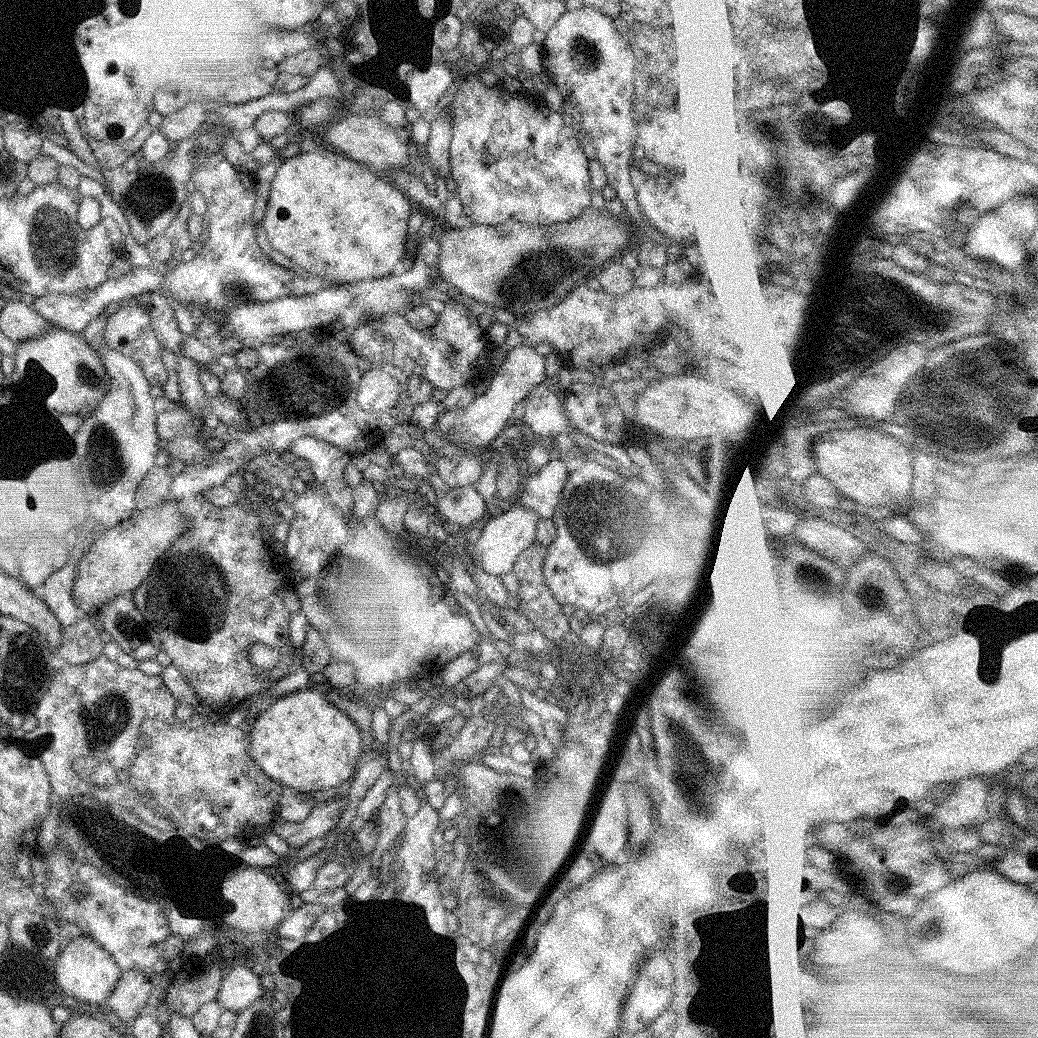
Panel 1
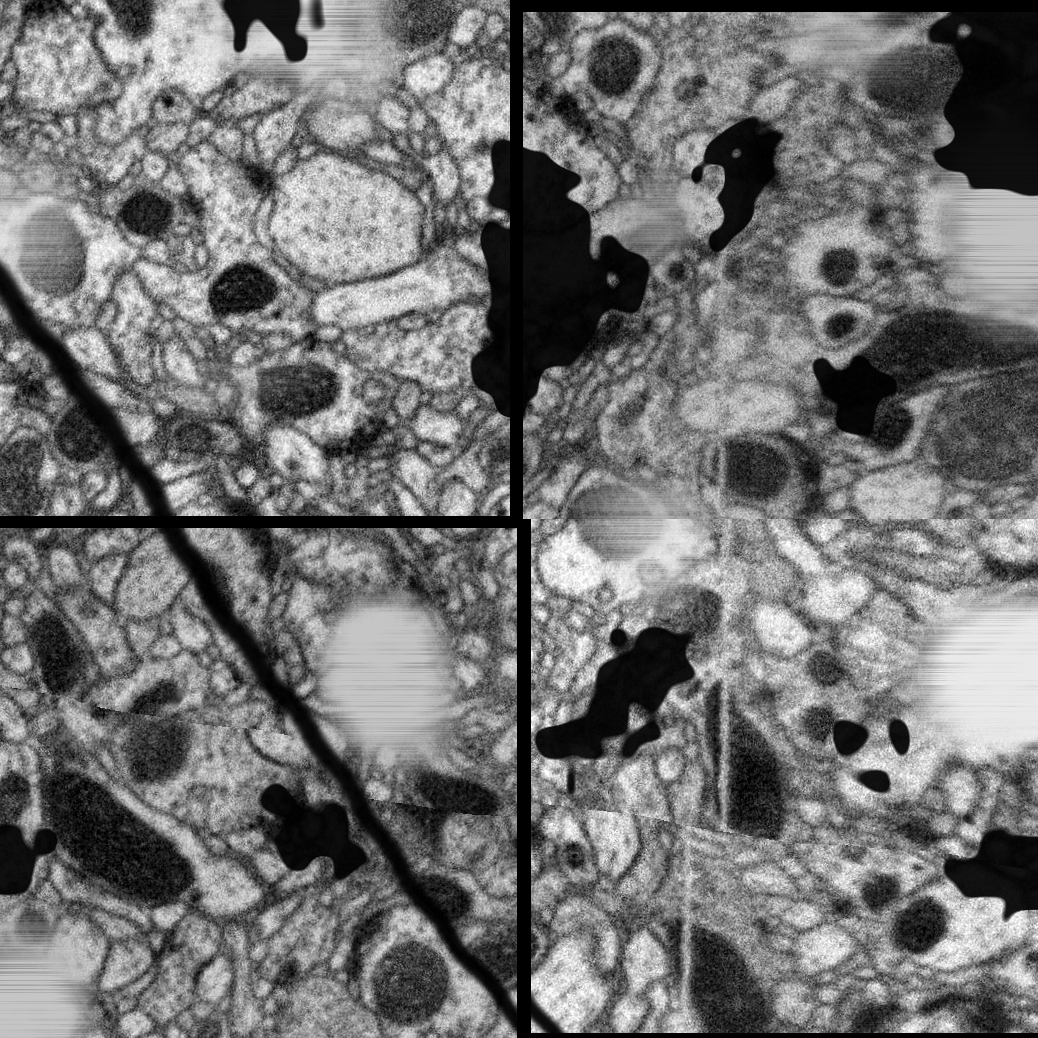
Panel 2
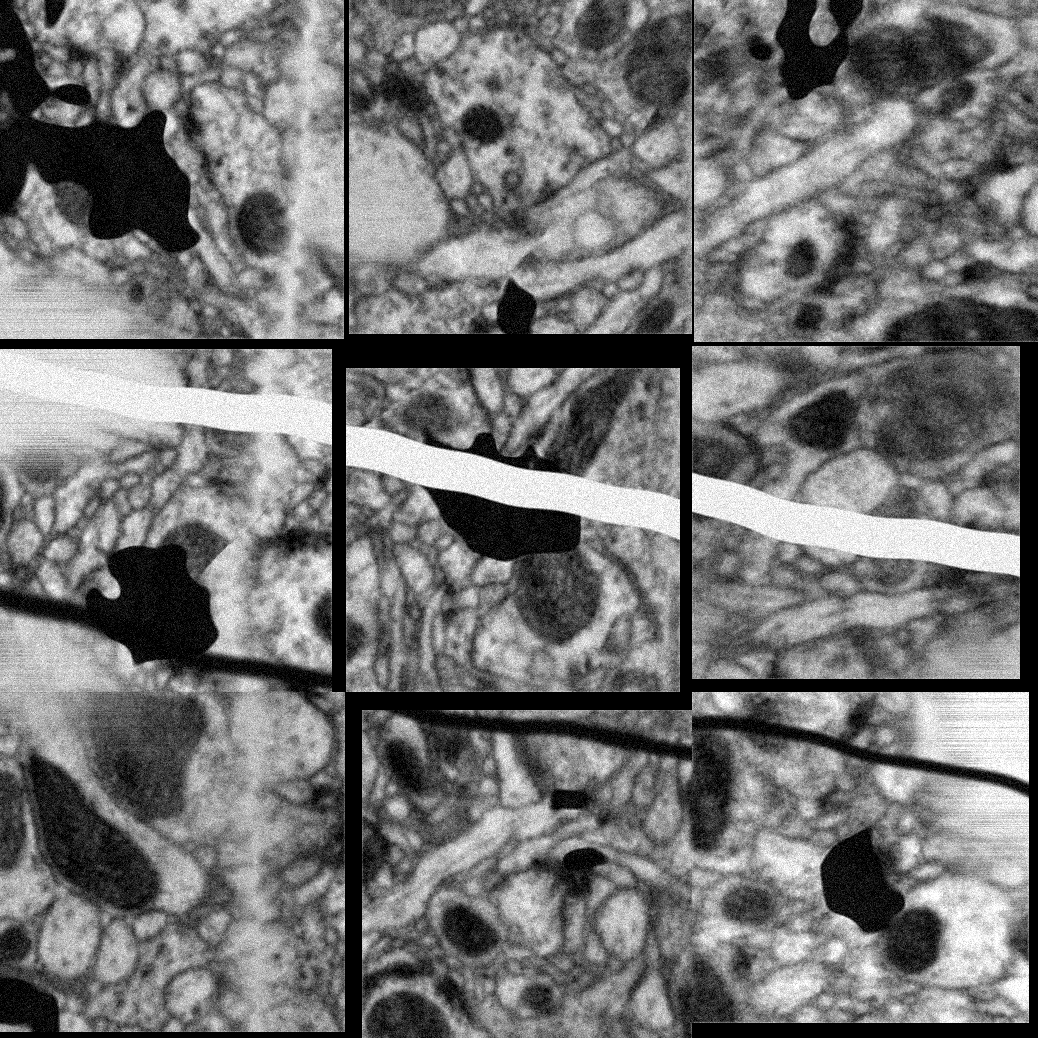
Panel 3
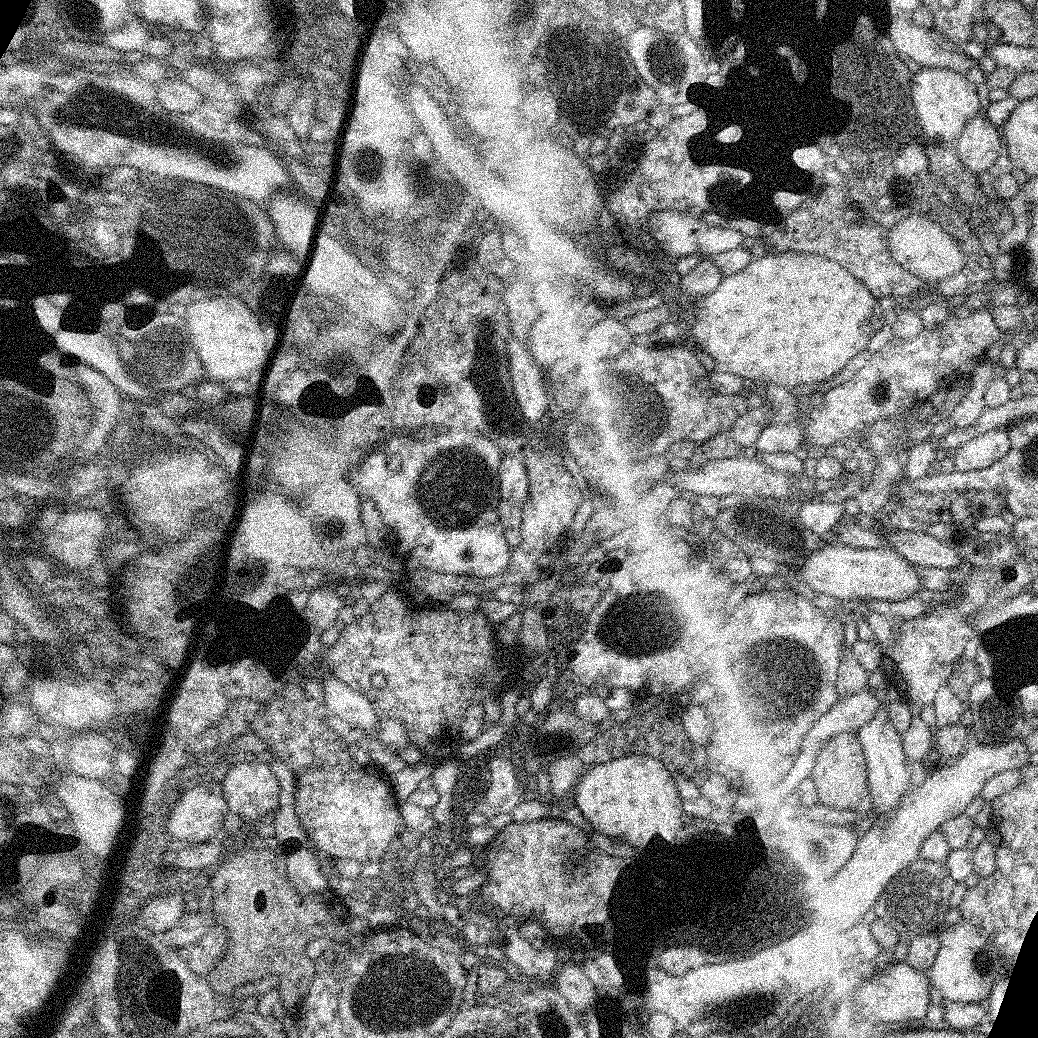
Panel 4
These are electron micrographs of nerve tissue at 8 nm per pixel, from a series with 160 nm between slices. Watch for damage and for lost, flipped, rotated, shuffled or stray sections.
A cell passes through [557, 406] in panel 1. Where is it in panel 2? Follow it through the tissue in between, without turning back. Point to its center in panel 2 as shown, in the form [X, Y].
[543, 396]

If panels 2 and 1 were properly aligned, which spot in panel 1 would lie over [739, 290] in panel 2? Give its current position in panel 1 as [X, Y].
[768, 287]

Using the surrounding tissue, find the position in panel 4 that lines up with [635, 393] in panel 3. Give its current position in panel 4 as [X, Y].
[461, 312]

